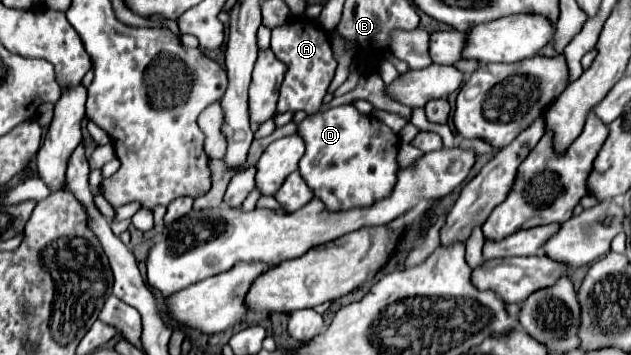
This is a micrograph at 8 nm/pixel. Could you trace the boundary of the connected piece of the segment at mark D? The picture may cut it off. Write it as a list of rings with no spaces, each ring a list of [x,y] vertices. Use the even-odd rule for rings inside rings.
[[[353,104],[335,106],[329,110],[317,112],[313,116],[307,116],[299,124],[299,136],[305,142],[305,154],[299,162],[301,176],[309,184],[309,188],[315,190],[315,196],[321,198],[329,210],[349,210],[353,206],[371,206],[375,200],[381,200],[387,194],[391,194],[397,182],[395,156],[399,150],[399,136],[393,134],[393,130],[387,128],[383,122],[379,122],[375,116],[361,114]]]

